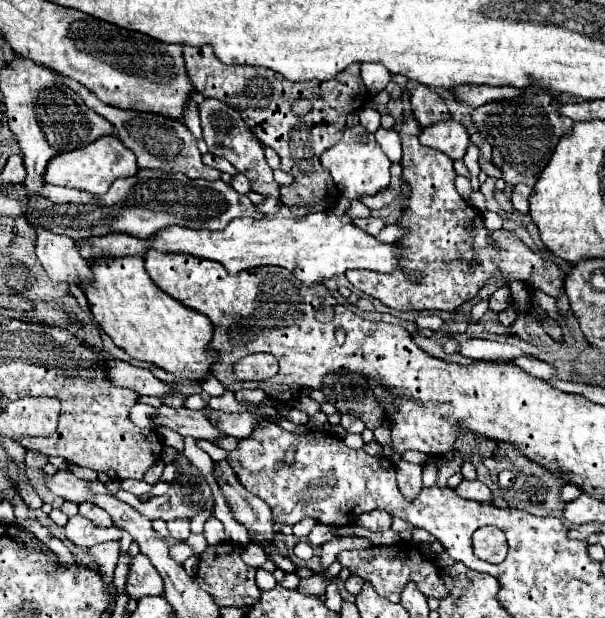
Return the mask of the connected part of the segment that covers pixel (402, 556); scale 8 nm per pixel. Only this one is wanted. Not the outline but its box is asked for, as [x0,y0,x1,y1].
[339,542,447,602]

